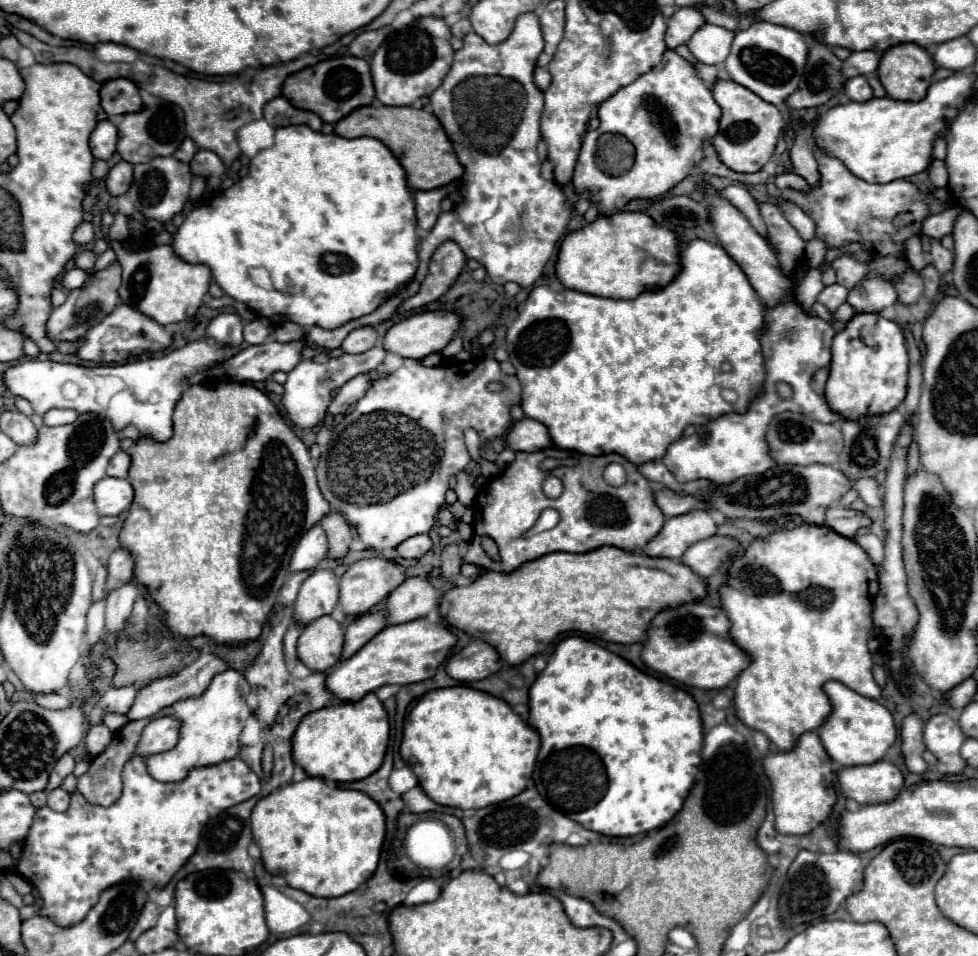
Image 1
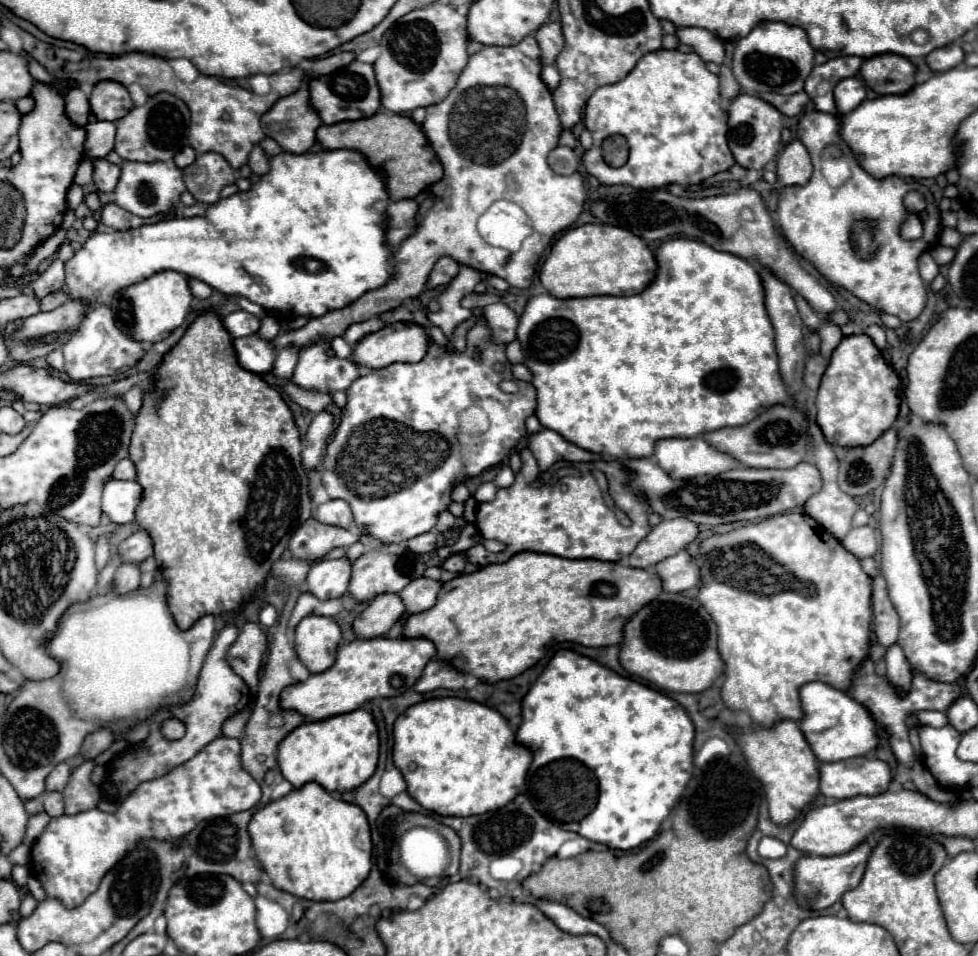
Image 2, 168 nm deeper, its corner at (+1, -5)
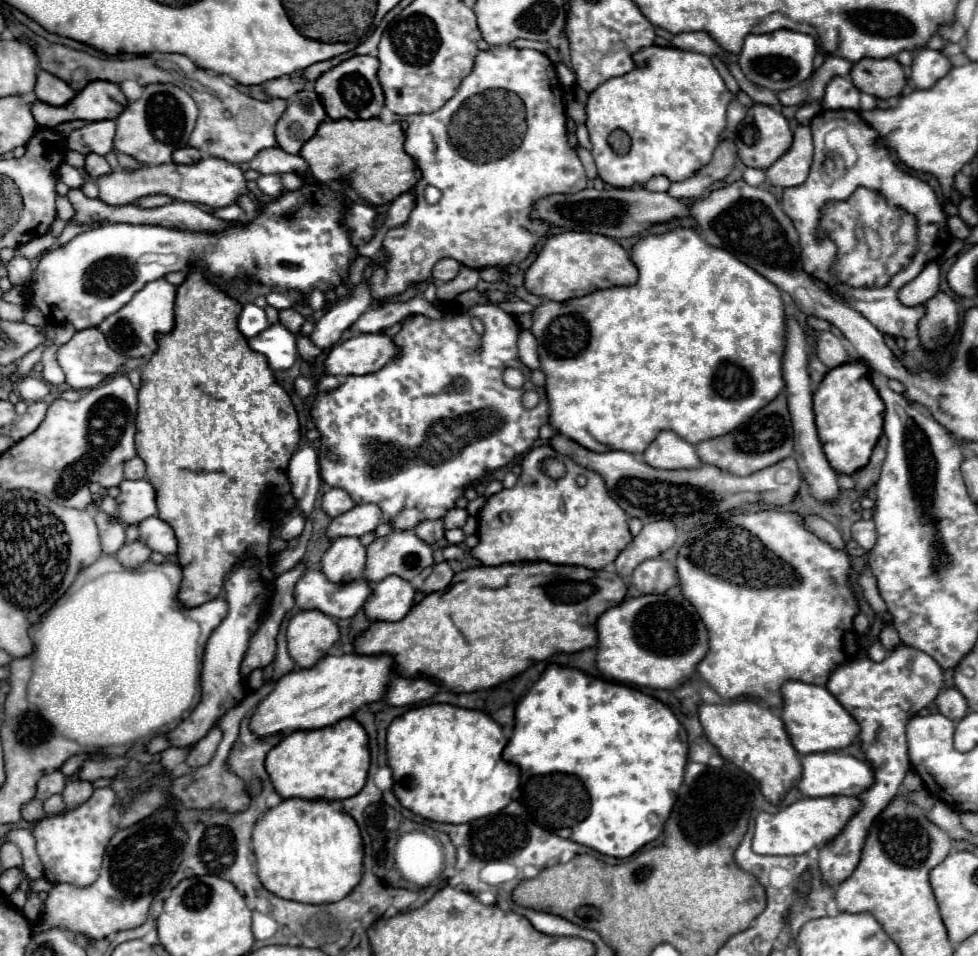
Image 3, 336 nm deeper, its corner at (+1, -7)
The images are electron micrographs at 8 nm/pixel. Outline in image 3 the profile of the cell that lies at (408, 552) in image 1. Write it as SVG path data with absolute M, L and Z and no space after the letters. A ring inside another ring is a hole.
M422 520L414 532L426 540L426 544L434 544L444 536L444 522L442 520Z

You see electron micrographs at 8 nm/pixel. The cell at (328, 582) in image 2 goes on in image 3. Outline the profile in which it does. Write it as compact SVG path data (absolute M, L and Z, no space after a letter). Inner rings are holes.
M340 536L332 542L322 558L322 572L330 576L334 582L356 580L364 574L366 566L366 546L362 546L360 538Z

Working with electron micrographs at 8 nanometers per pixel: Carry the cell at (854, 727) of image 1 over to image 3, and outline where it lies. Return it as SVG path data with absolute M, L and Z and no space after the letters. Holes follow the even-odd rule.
M788 680L786 684L782 684L780 692L782 692L780 718L784 722L784 728L790 736L794 750L800 756L810 752L842 750L858 738L858 722L842 708L842 704L824 686Z

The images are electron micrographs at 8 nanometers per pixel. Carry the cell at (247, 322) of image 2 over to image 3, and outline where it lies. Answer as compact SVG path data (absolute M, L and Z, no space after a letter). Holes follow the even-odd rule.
M246 304L246 306L242 308L242 314L240 314L240 318L238 318L238 328L240 328L240 332L242 332L246 338L256 336L258 332L266 330L268 326L270 326L270 322L268 322L268 318L266 318L264 308L260 308L260 306L256 306L256 304Z

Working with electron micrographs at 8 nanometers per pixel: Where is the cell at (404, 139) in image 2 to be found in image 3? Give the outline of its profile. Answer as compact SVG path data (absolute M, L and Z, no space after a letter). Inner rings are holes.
M380 118L326 120L298 154L308 162L308 168L318 182L338 180L350 184L350 188L372 206L390 204L420 180L418 166L404 152L404 132L400 124L384 124Z

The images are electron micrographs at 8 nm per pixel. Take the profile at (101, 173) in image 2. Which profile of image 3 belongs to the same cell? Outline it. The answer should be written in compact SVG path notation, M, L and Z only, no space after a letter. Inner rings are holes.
M86 154L86 164L84 164L84 170L90 174L90 176L102 176L102 174L110 174L112 168L110 164L106 162L104 156L98 156L98 154Z

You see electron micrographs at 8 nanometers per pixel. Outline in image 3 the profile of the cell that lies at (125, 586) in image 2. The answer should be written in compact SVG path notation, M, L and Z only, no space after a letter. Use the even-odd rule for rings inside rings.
M136 538L134 542L126 542L118 552L116 558L126 566L126 568L138 568L140 564L144 564L150 558L152 550L140 540Z

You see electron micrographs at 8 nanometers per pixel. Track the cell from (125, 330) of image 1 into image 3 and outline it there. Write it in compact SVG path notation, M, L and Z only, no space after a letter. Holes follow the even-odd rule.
M86 328L76 332L70 342L66 342L64 346L58 348L56 352L56 362L62 368L62 372L66 374L66 384L76 388L76 390L84 390L84 388L94 388L98 386L106 376L118 372L118 368L124 362L124 356L118 356L104 340L102 332L98 332L98 328Z

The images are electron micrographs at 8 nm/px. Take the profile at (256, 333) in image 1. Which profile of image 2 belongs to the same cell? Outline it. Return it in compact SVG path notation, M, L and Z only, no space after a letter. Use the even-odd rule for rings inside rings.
M266 316L266 318L262 318L260 328L258 328L256 334L258 334L262 340L272 340L272 338L278 336L278 332L280 332L280 324L278 324L272 316Z

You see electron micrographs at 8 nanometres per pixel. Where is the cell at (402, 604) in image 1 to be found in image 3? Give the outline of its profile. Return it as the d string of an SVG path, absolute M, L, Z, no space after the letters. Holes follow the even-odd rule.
M440 562L440 564L434 566L432 574L424 580L422 590L424 590L426 594L430 594L430 592L438 592L438 590L446 590L448 584L452 582L452 576L454 576L454 572L452 572L450 564L448 564L448 562Z

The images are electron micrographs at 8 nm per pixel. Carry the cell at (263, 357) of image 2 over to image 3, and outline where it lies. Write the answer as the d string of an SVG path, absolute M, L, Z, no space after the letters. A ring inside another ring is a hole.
M272 324L258 336L252 336L248 344L254 352L260 352L268 358L272 370L288 370L298 358L296 338L282 324Z

